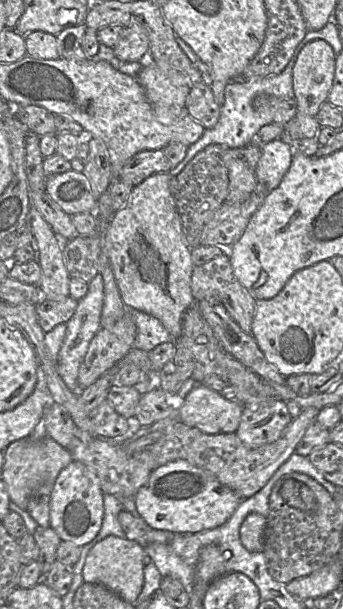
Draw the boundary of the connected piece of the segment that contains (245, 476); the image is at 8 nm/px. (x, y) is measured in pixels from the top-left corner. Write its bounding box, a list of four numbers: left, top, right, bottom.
[146,407,319,499]

